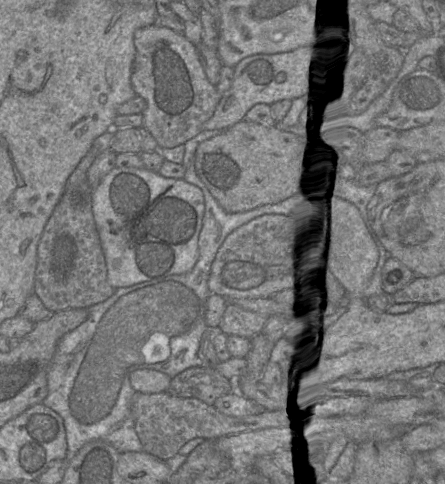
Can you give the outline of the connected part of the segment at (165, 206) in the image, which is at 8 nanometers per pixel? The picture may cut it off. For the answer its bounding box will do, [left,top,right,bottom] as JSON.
[92,167,205,288]

